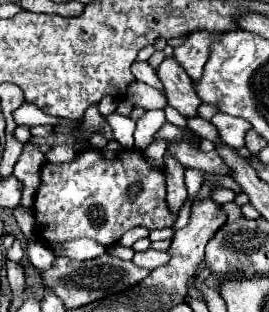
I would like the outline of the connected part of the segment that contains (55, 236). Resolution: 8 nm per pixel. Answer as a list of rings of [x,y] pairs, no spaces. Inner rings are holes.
[[[91,146],[81,148],[73,162],[45,162],[41,166],[41,184],[33,212],[35,234],[47,246],[75,238],[93,238],[109,248],[119,242],[123,232],[135,226],[149,230],[167,228],[177,220],[165,202],[165,172],[153,168],[141,150],[123,150],[107,158],[101,150]],[[135,184],[139,184],[141,190],[137,196],[131,196]]]

